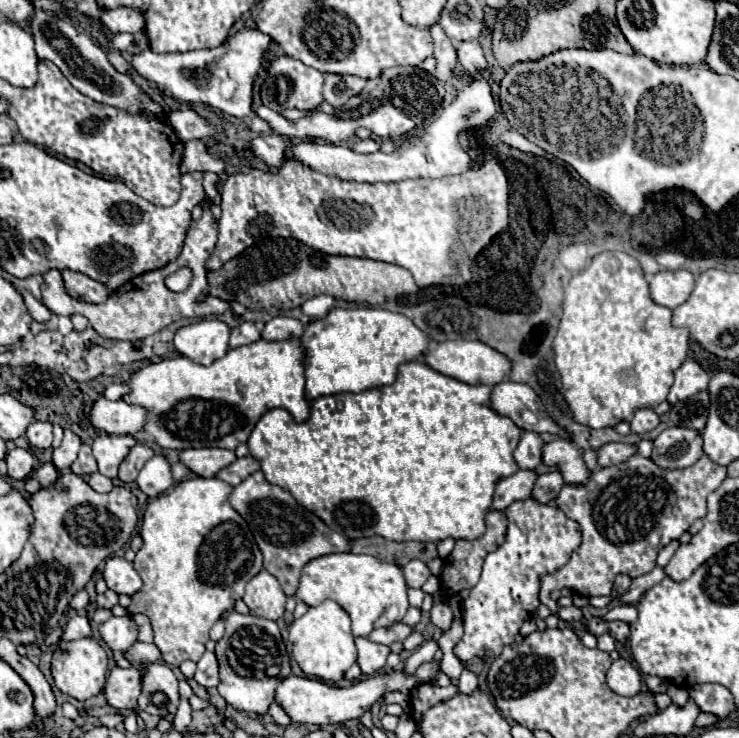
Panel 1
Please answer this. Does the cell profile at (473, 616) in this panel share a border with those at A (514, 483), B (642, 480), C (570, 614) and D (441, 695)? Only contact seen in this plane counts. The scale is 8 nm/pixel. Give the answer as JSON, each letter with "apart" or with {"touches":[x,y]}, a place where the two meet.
{"A":{"touches":[517,500]},"B":{"touches":[573,551]},"C":"apart","D":"apart"}

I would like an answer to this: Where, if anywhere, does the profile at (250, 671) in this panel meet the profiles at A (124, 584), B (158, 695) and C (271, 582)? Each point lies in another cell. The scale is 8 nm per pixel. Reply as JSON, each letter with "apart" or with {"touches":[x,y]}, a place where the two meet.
{"A":"apart","B":"apart","C":{"touches":[262,617]}}

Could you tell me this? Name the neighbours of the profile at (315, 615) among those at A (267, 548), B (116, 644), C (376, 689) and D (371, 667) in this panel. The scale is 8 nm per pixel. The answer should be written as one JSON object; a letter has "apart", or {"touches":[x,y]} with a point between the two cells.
{"A":"apart","B":"apart","C":{"touches":[320,679]},"D":{"touches":[356,650]}}

